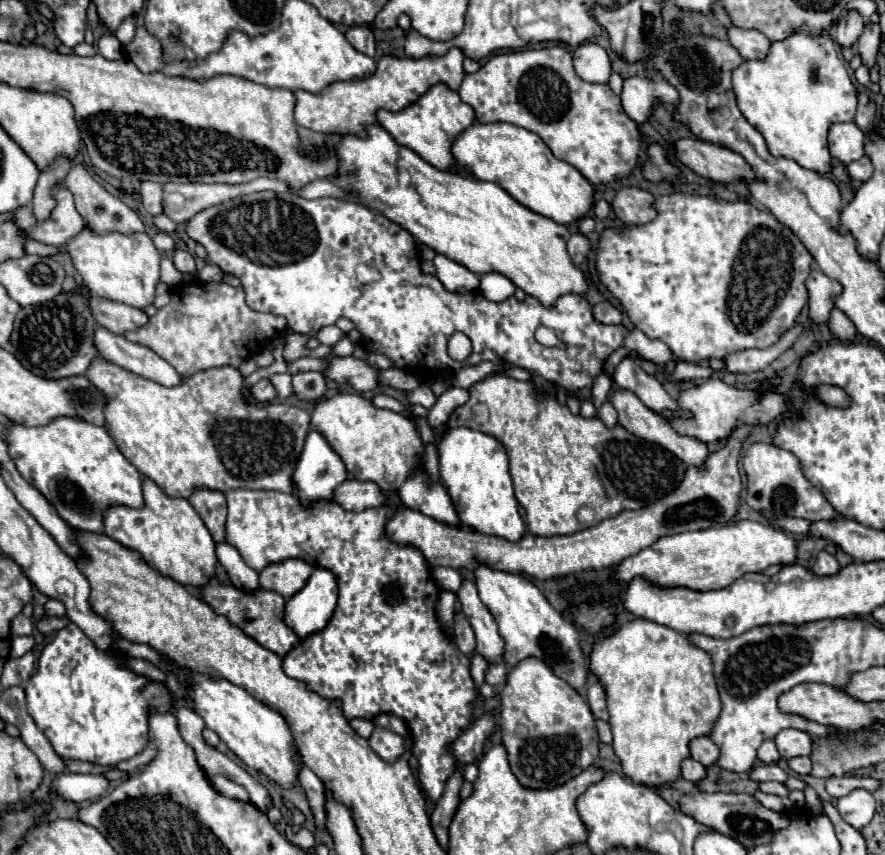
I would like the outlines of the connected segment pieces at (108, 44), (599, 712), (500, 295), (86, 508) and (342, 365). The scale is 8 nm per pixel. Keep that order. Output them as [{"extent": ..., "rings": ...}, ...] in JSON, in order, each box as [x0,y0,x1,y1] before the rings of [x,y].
[{"extent":[98,34,124,60],"rings":[[[114,34],[100,36],[100,40],[98,40],[98,54],[104,56],[106,60],[122,60],[124,58],[122,44],[118,42],[118,38]]]},{"extent":[586,682,608,720],"rings":[[[594,682],[594,684],[588,688],[586,700],[588,700],[588,706],[590,706],[594,718],[598,718],[598,720],[608,720],[606,694],[604,694],[604,688],[600,686],[600,682]]]},{"extent":[480,272,516,302],"rings":[[[488,272],[480,278],[480,292],[492,300],[492,302],[502,302],[506,298],[510,298],[514,294],[516,286],[510,278],[506,278],[504,274],[498,272]]]},{"extent":[6,416,144,532],"rings":[[[60,416],[46,426],[34,428],[12,422],[6,428],[6,446],[22,478],[38,488],[72,528],[102,532],[100,514],[104,514],[104,506],[144,504],[140,472],[120,454],[102,426],[70,416]]]},{"extent":[324,356,380,392],"rings":[[[326,356],[326,358],[330,360],[330,368],[324,374],[336,380],[338,384],[350,384],[358,392],[368,392],[380,386],[378,368],[370,366],[366,360],[358,360],[352,356],[346,358]]]}]

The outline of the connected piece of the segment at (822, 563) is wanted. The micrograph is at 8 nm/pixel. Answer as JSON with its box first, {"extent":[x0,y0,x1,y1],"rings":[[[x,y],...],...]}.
{"extent":[810,550,840,576],"rings":[[[822,550],[820,556],[818,556],[818,564],[814,564],[810,570],[812,570],[812,574],[816,574],[816,576],[832,576],[832,574],[838,574],[840,564],[838,564],[838,560],[836,560],[834,556],[830,556],[830,554],[826,554],[826,552]]]}

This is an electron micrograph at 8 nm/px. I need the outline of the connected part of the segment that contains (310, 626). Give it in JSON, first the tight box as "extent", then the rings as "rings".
{"extent":[288,568,338,638],"rings":[[[314,568],[304,590],[288,600],[288,626],[292,626],[300,638],[322,630],[332,618],[336,600],[338,584],[334,572],[328,568]]]}

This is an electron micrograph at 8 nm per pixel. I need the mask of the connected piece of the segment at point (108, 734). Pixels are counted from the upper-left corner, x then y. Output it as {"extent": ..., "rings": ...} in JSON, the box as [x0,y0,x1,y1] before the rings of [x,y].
{"extent":[24,622,174,766],"rings":[[[70,622],[42,650],[38,672],[28,680],[24,692],[28,714],[60,758],[114,766],[146,748],[148,708],[174,708],[174,700],[164,702],[164,690],[148,690],[144,694],[148,702],[144,702],[136,686],[144,686],[144,678],[132,678],[128,670],[120,670],[116,658],[100,654],[92,640]]]}

